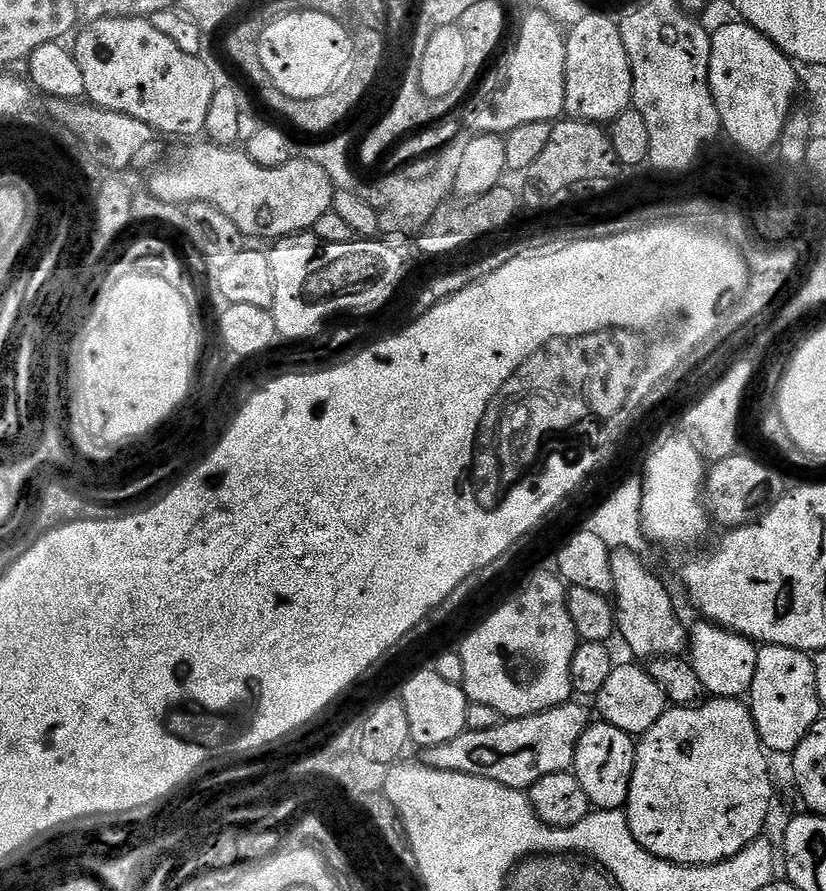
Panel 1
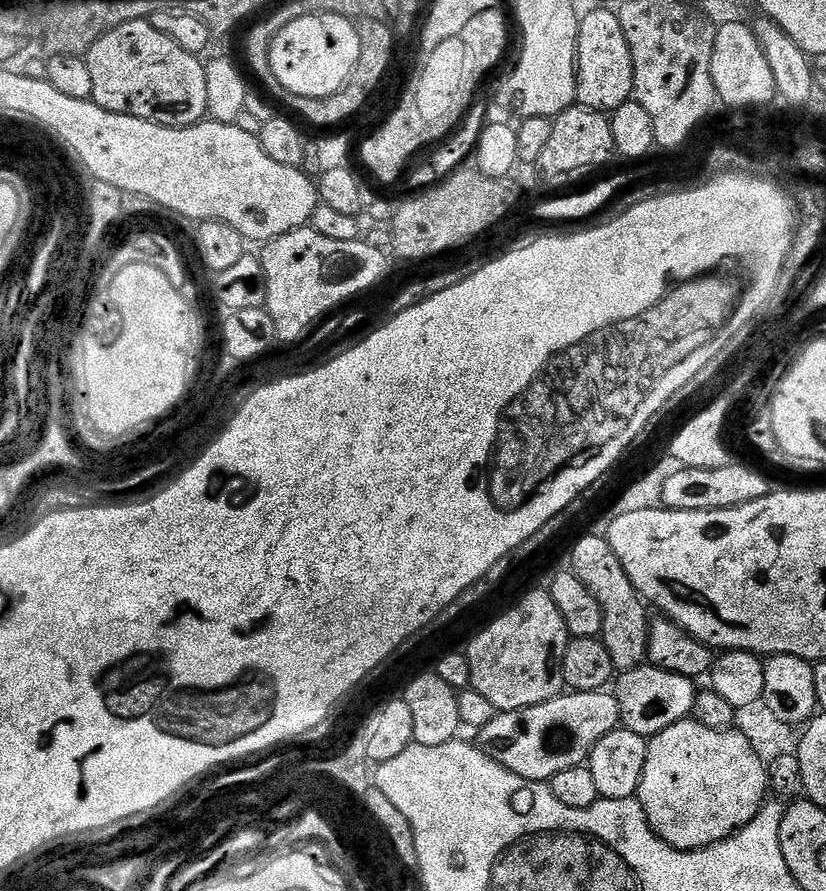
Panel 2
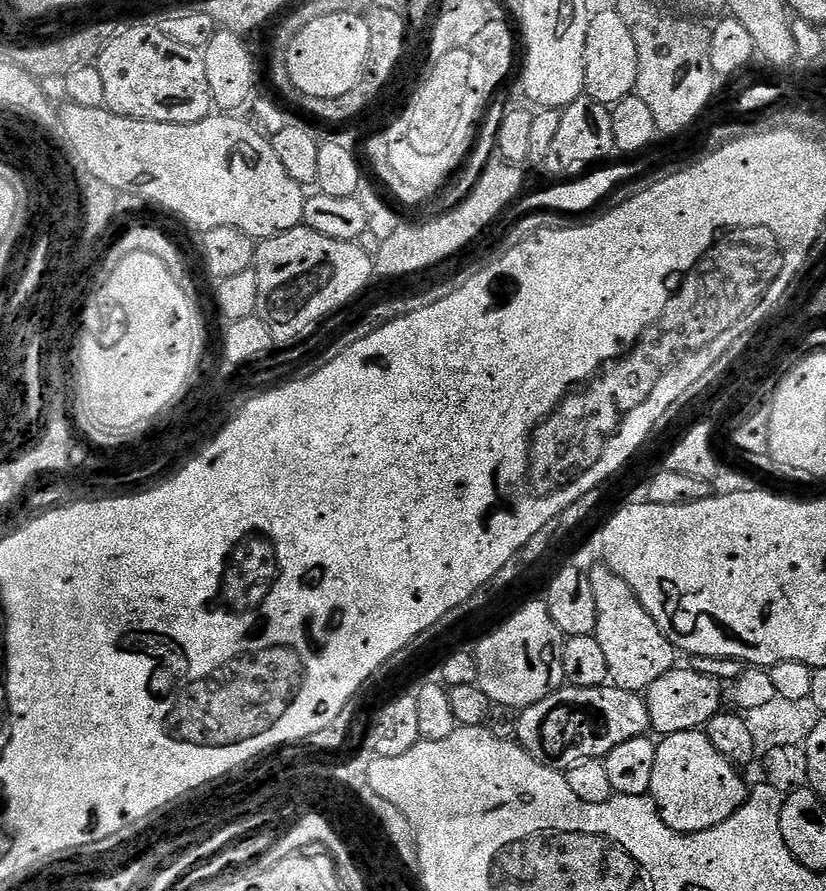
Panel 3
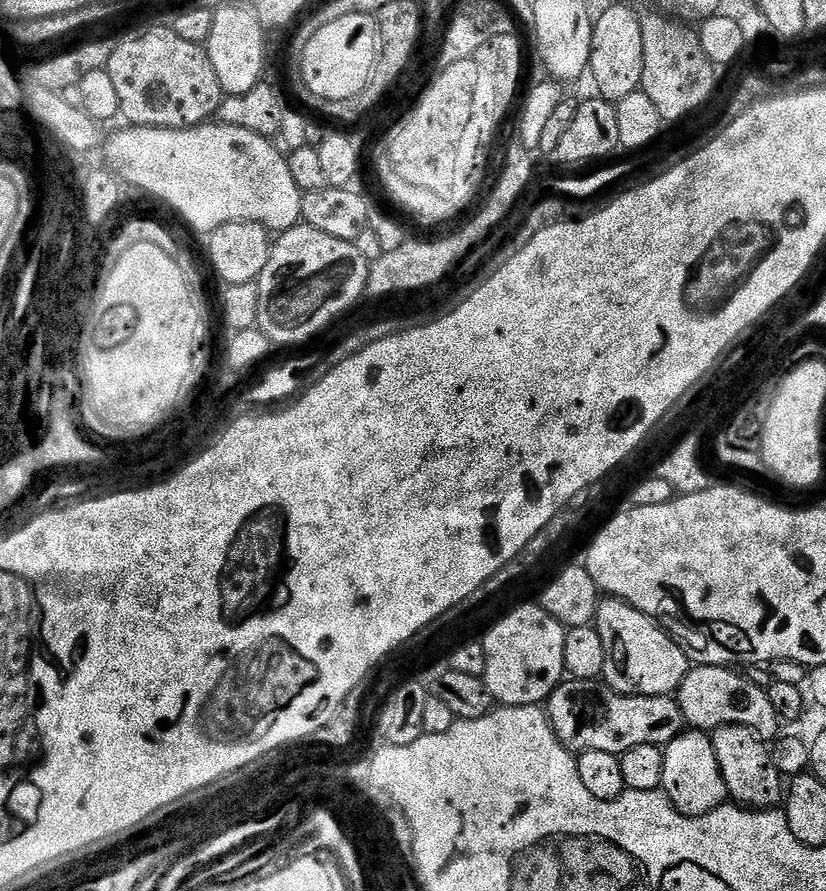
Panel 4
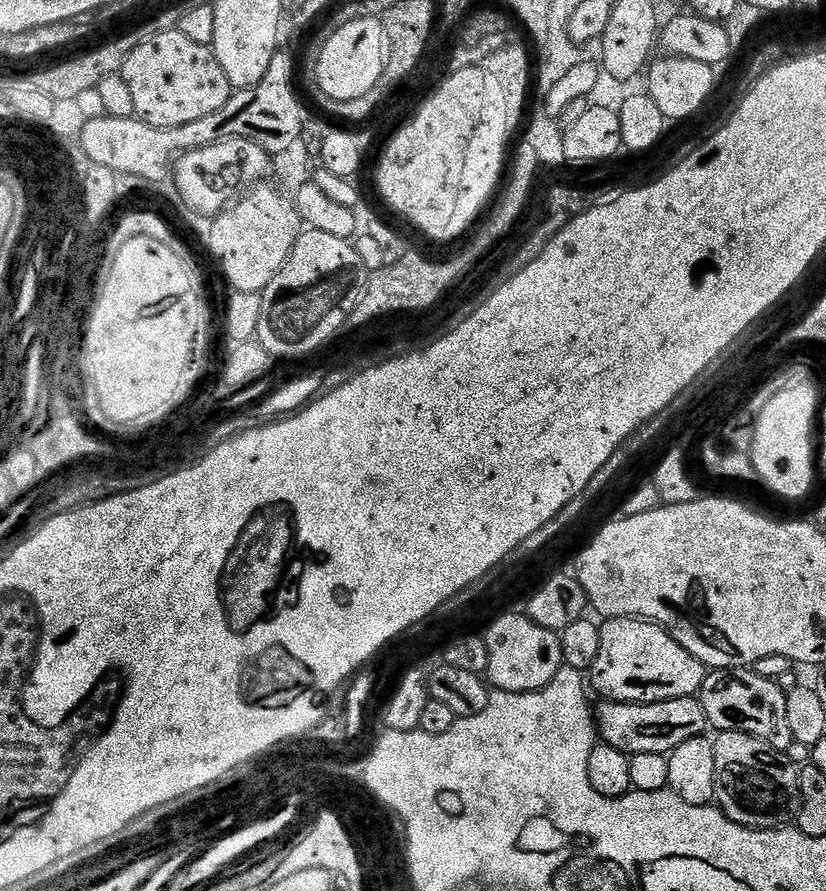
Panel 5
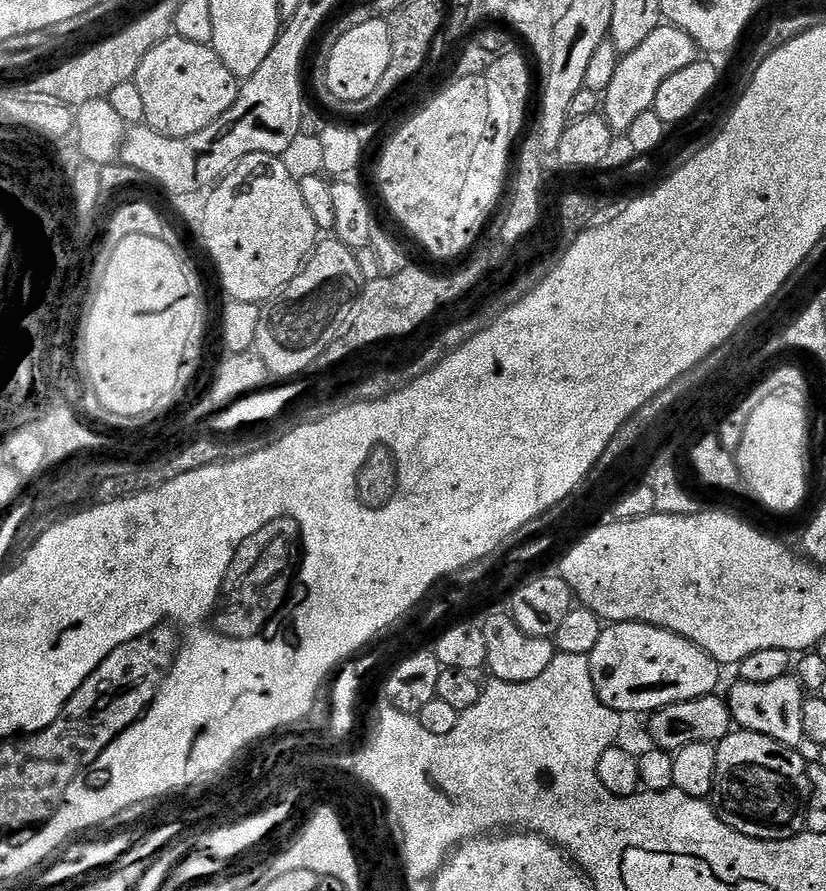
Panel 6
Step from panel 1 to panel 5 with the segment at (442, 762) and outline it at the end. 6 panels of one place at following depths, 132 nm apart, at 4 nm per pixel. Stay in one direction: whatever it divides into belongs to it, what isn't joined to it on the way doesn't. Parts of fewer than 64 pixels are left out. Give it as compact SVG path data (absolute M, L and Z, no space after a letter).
M696 696L674 698L649 704L627 704L617 700L604 700L594 708L596 731L603 743L618 750L634 754L667 754L673 752L682 742L695 736L705 735L708 719Z

